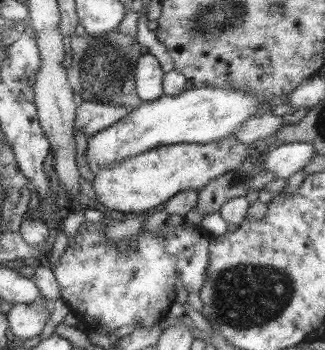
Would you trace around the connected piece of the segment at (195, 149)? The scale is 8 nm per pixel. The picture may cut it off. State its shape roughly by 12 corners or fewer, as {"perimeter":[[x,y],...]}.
{"perimeter":[[228,134],[163,145],[94,173],[96,199],[146,215],[236,170],[254,146]]}

